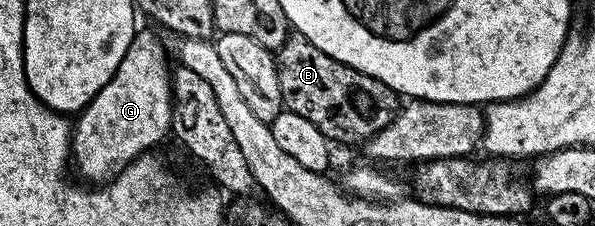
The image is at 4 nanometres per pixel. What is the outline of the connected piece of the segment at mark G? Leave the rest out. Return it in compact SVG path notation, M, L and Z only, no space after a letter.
M135 30L132 45L128 45L112 81L77 116L72 131L73 166L78 166L87 184L111 182L130 162L171 134L173 112L172 63L166 60L166 51L152 32Z

